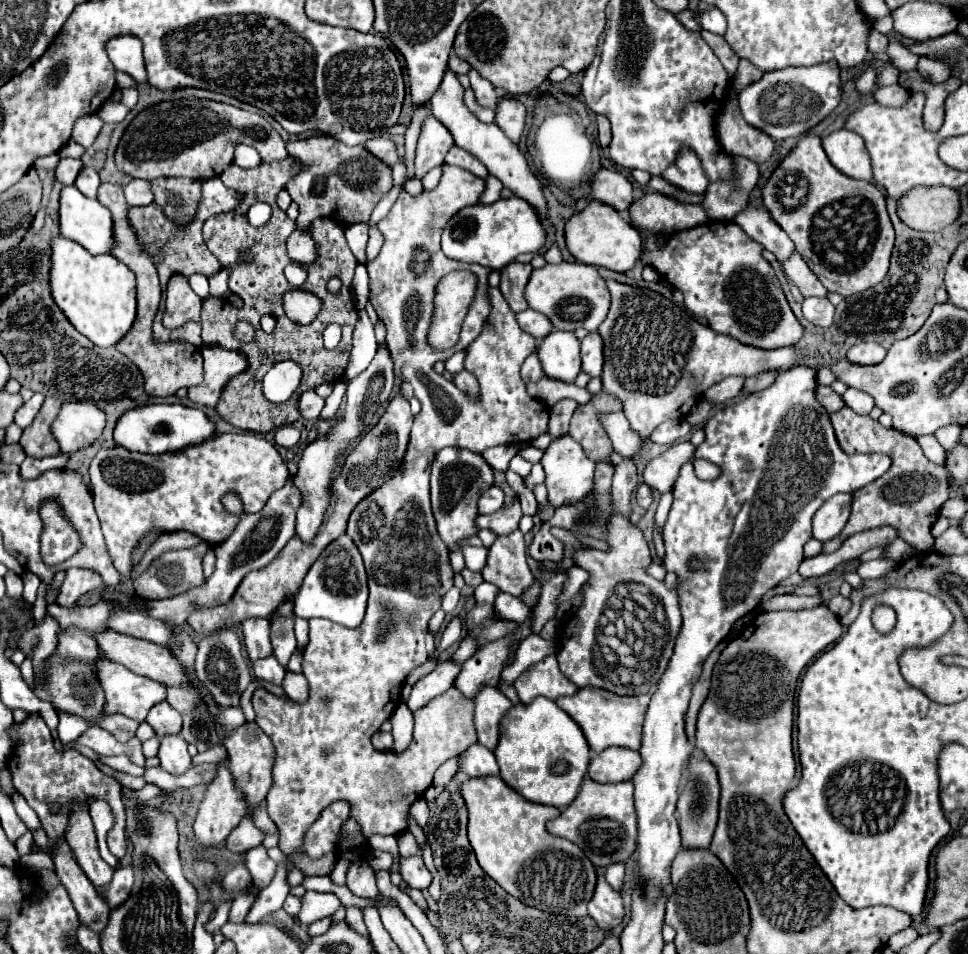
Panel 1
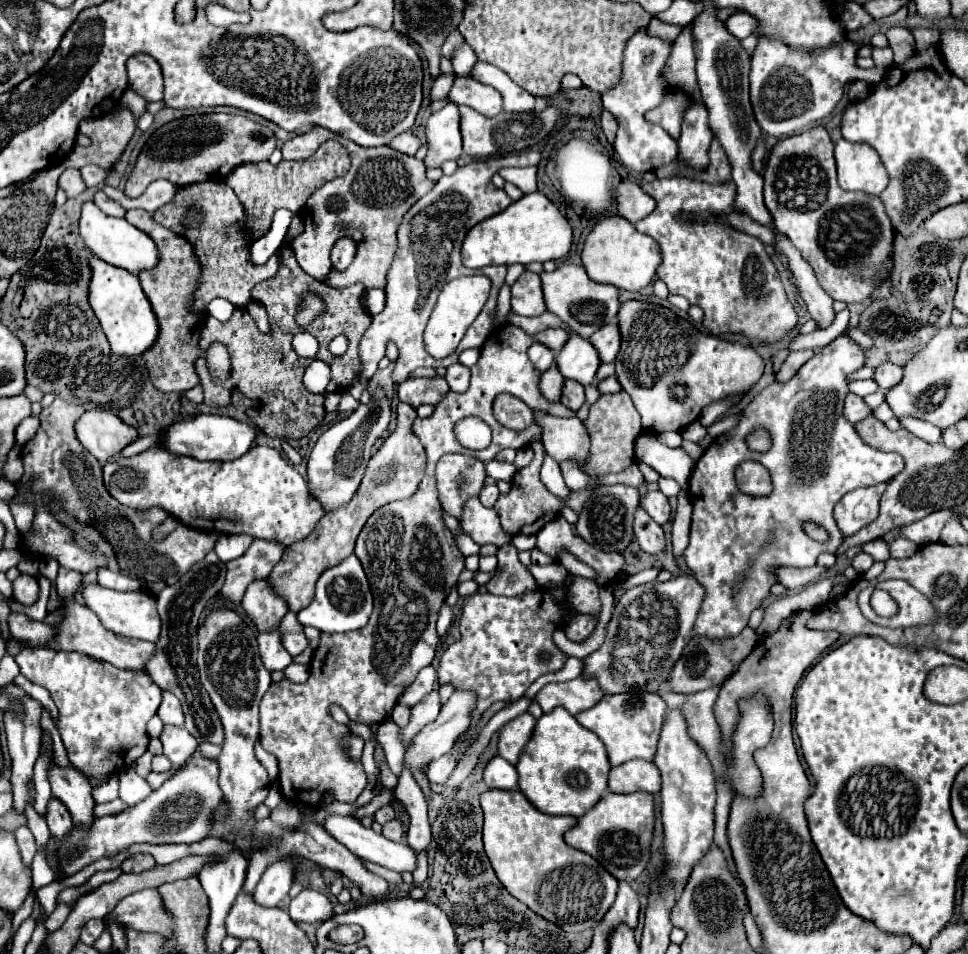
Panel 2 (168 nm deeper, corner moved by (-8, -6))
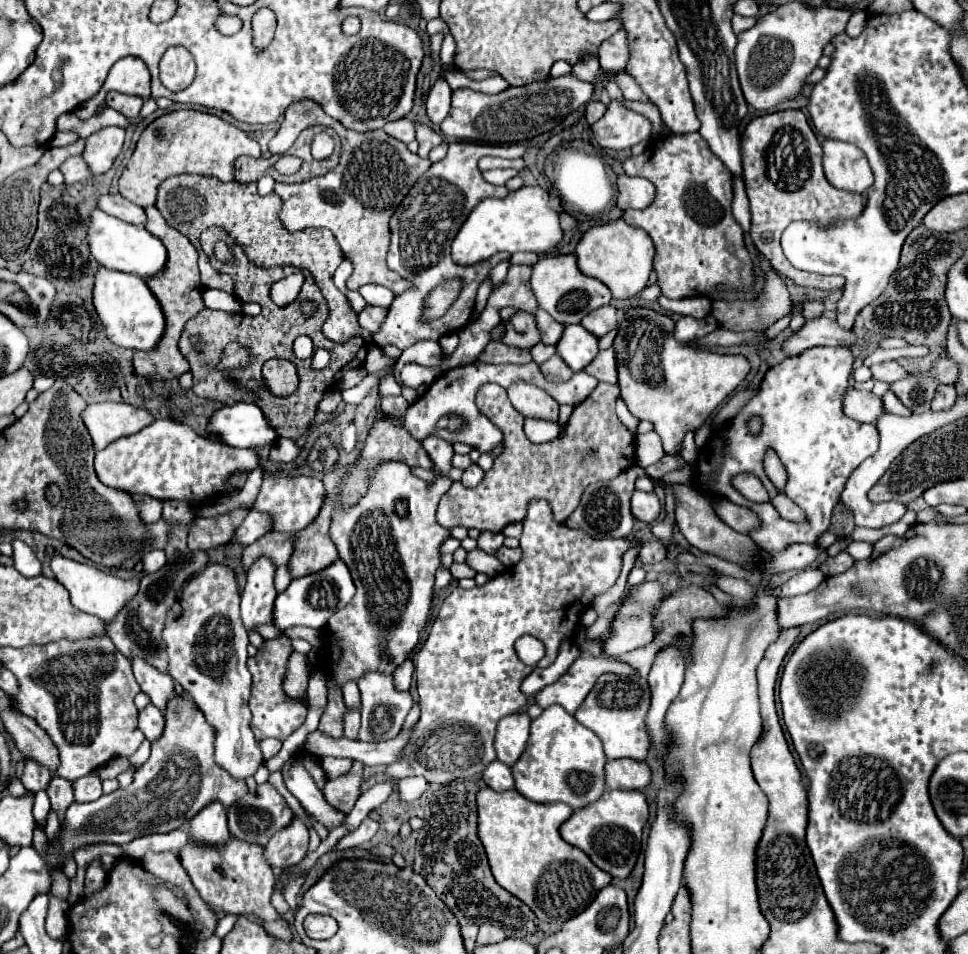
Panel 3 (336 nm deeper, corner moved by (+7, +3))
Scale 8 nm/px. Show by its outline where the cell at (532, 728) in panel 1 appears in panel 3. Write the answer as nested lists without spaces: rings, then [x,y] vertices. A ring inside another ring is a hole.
[[[551,705],[537,719],[531,721],[531,735],[527,751],[511,767],[515,789],[535,803],[567,803],[581,809],[601,797],[605,791],[603,765],[605,755],[601,741],[591,729],[585,729],[573,715],[559,705]]]

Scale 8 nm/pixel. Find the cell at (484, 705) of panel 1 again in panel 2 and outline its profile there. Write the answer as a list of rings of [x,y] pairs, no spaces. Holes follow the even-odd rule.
[[[528,712],[510,720],[508,724],[502,726],[500,730],[500,740],[498,740],[498,754],[508,760],[510,764],[518,764],[520,754],[524,752],[526,744],[532,738],[532,730],[536,726],[536,718],[532,718]]]

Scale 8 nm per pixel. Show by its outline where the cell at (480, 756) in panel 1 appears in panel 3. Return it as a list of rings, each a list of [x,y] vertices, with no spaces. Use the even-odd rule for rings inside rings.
[[[491,761],[487,767],[485,767],[485,771],[483,771],[483,781],[491,787],[491,789],[495,789],[495,791],[507,791],[507,789],[513,789],[513,785],[515,785],[515,781],[513,781],[513,775],[511,775],[511,769],[505,765],[505,763],[501,763],[501,761]]]

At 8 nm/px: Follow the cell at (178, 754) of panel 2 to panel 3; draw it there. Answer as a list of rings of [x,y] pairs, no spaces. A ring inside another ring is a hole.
[[[147,705],[141,713],[139,713],[139,729],[143,731],[143,735],[149,741],[157,741],[165,729],[165,715],[163,711],[159,711],[155,705]]]

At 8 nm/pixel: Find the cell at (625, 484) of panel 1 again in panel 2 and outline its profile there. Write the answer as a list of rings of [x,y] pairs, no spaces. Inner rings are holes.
[[[640,506],[636,510],[636,520],[634,520],[634,534],[636,542],[644,552],[658,554],[666,548],[666,536],[662,532],[662,526],[656,524]]]

